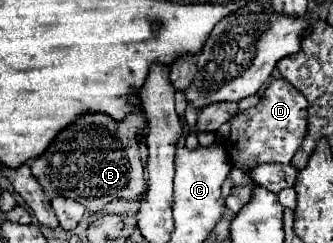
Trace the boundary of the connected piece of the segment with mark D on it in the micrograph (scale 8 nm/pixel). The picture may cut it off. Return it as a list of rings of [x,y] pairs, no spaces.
[[[276,78],[268,84],[264,90],[264,96],[260,102],[246,110],[238,112],[228,124],[230,124],[230,136],[226,140],[226,150],[230,164],[244,170],[244,174],[250,178],[250,172],[268,162],[280,162],[280,164],[290,164],[292,156],[296,154],[296,148],[300,148],[300,140],[304,140],[304,132],[308,126],[308,112],[306,112],[308,102],[288,80]]]

